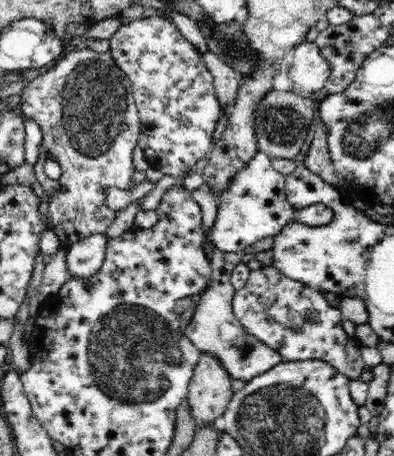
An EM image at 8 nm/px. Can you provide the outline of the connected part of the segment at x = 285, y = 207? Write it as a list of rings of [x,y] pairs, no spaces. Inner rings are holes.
[[[258,151],[250,162],[228,182],[226,190],[217,198],[218,212],[216,222],[209,228],[204,240],[206,255],[210,253],[207,244],[211,242],[222,252],[236,252],[242,254],[251,250],[252,244],[266,238],[276,236],[286,224],[299,222],[308,226],[324,226],[333,217],[333,210],[325,204],[296,209],[288,202],[285,191],[285,176],[280,174],[272,165],[271,158],[262,151]]]

